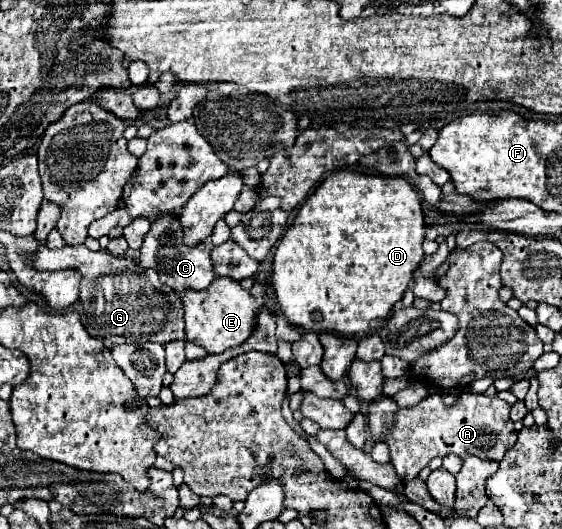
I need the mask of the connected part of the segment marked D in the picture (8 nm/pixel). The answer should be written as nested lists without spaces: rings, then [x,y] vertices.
[[[347,169],[333,171],[315,191],[313,195],[305,201],[305,205],[299,209],[293,225],[285,231],[281,243],[275,249],[275,259],[273,259],[273,287],[277,289],[277,299],[281,305],[283,315],[303,331],[315,331],[315,333],[339,333],[339,335],[369,335],[375,327],[377,321],[385,319],[387,313],[393,309],[397,301],[403,299],[409,281],[413,279],[415,269],[421,265],[425,251],[423,251],[423,241],[425,241],[425,223],[423,223],[423,209],[421,209],[421,197],[415,191],[415,187],[405,181],[403,177],[381,177],[381,175],[365,175],[365,173],[353,173]]]

